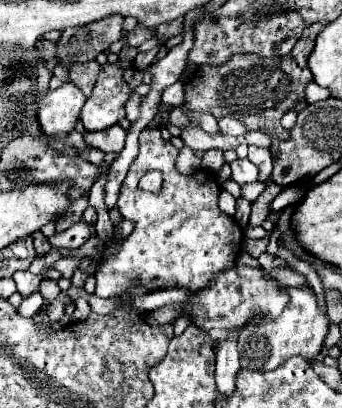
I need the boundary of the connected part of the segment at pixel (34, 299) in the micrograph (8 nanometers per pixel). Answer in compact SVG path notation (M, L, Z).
M39 291L32 293L22 300L17 311L21 316L31 317L42 307L43 301L43 296Z

